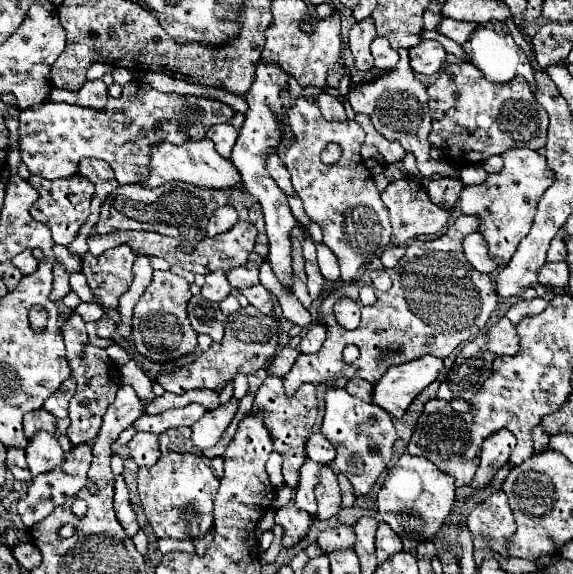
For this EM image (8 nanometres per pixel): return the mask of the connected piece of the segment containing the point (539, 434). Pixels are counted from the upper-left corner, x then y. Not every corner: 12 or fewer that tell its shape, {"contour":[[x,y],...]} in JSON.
{"contour":[[541,425],[533,429],[535,451],[547,447],[549,435]]}

